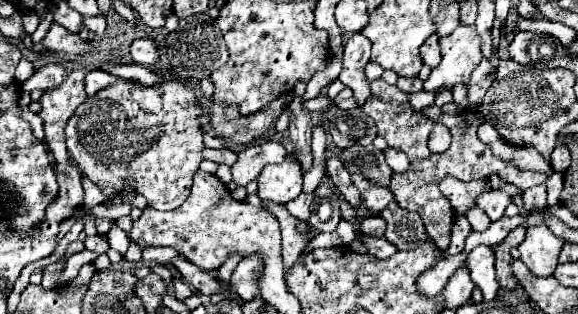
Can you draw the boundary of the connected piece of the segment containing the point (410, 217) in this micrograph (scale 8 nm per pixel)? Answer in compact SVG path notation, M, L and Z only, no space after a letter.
M391 201L383 211L381 217L387 223L385 239L391 241L397 249L417 247L417 243L425 243L427 233L417 213L401 209L395 201Z

